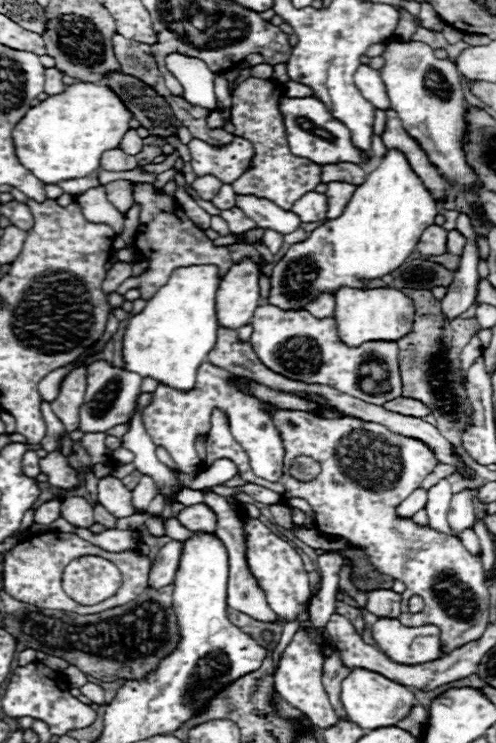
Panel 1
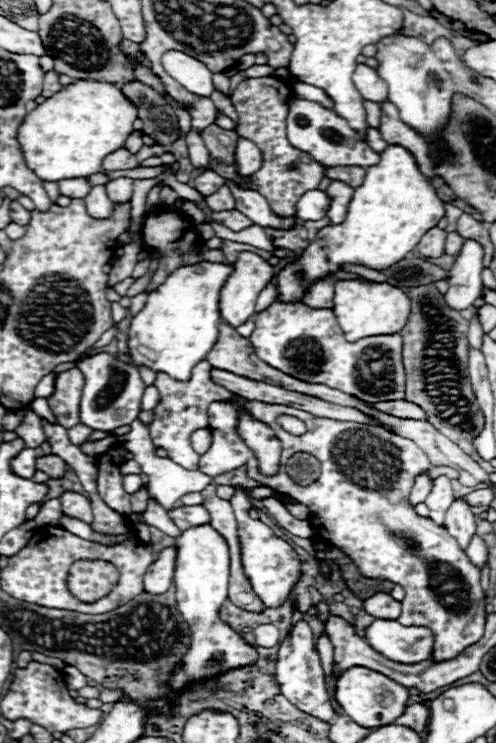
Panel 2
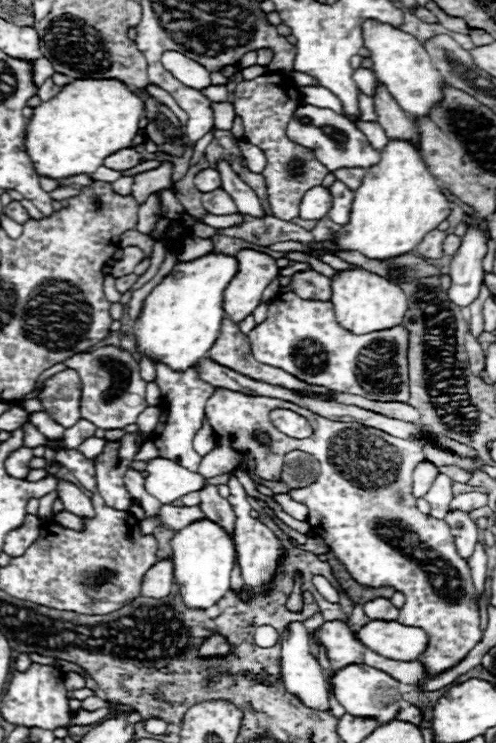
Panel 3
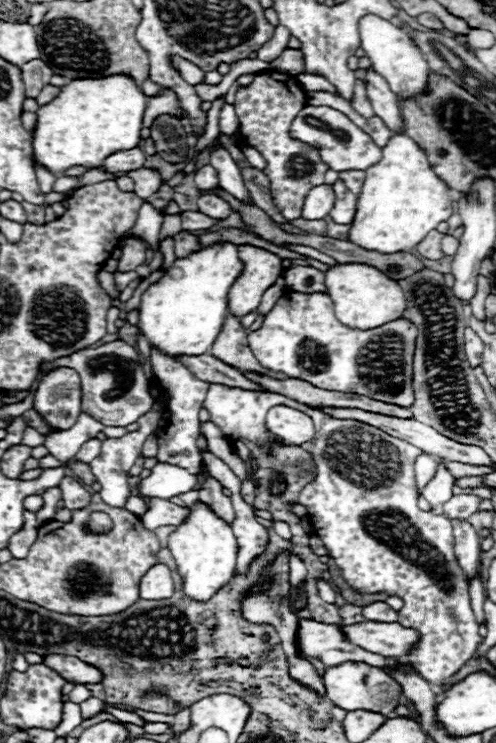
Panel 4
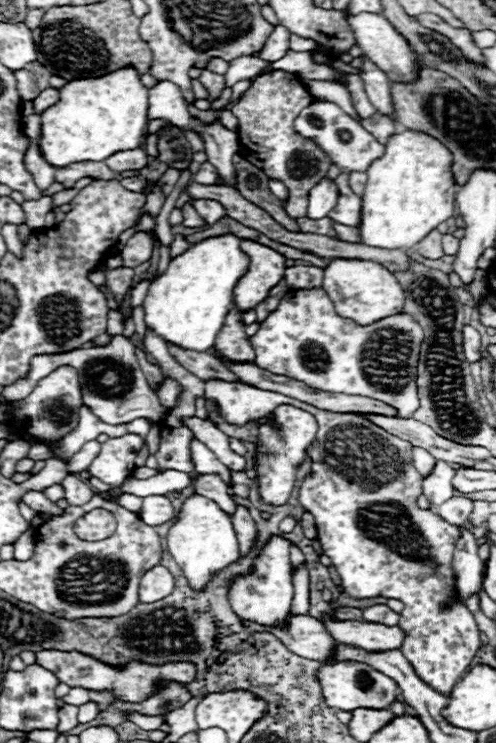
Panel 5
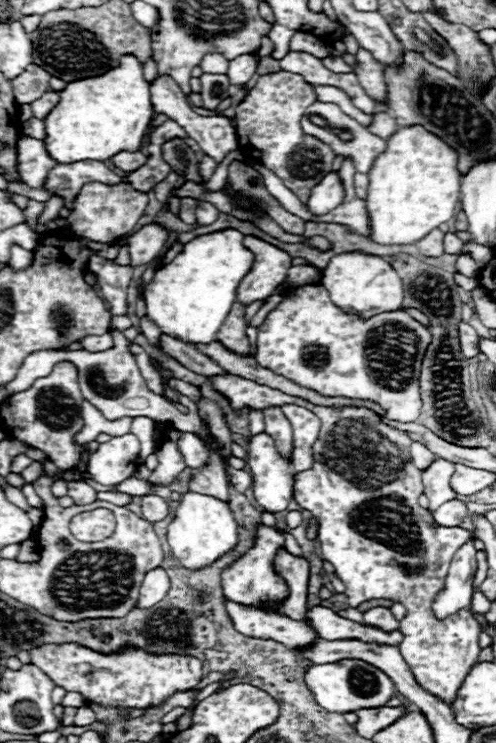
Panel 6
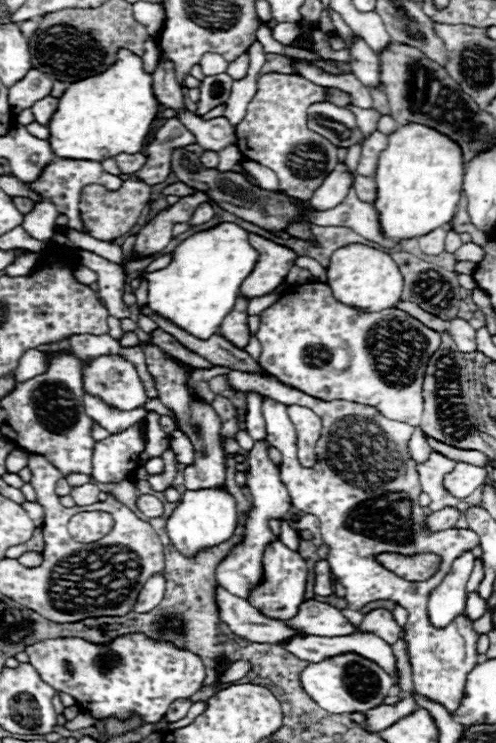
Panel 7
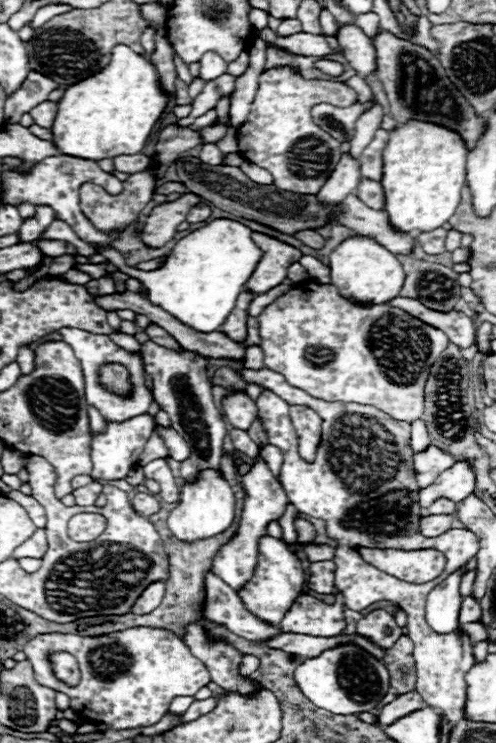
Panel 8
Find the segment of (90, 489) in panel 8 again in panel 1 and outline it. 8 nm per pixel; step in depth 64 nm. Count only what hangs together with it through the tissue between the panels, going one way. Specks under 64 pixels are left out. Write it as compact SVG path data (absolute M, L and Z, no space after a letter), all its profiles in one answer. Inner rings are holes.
M66 496L60 502L60 516L74 526L90 528L94 524L94 512L86 498L82 496Z

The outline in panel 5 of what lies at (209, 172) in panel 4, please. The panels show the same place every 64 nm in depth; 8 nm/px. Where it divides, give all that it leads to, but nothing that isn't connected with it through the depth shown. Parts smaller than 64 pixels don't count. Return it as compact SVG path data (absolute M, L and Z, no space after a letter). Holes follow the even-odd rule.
M204 162L202 166L200 166L200 170L194 174L194 182L198 182L198 184L214 184L214 180L216 180L216 168L210 164L210 162Z

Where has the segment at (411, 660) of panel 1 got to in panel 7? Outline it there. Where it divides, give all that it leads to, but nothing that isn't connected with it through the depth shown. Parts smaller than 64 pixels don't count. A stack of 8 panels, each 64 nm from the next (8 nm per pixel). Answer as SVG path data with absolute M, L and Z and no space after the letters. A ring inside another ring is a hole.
M304 600L296 616L292 620L286 620L286 624L302 634L314 634L326 638L348 636L358 630L342 616L342 610L318 600Z

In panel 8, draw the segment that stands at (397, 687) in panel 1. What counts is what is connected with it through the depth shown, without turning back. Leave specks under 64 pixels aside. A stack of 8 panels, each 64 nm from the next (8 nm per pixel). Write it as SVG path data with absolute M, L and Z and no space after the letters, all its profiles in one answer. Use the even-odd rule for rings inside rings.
M340 644L324 650L316 658L306 658L294 674L300 692L318 708L332 714L360 714L372 712L384 694L390 690L390 676L386 666L356 644Z

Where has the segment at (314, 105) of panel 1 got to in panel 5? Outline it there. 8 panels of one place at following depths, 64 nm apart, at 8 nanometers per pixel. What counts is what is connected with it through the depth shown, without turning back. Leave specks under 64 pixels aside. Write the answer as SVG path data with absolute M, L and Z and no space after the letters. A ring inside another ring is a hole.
M314 102L304 112L300 112L300 118L296 118L296 130L310 140L316 140L328 152L330 160L340 166L340 170L356 170L366 172L368 166L378 160L384 154L384 144L380 144L370 132L362 128L360 122L344 114L336 104L332 102Z

